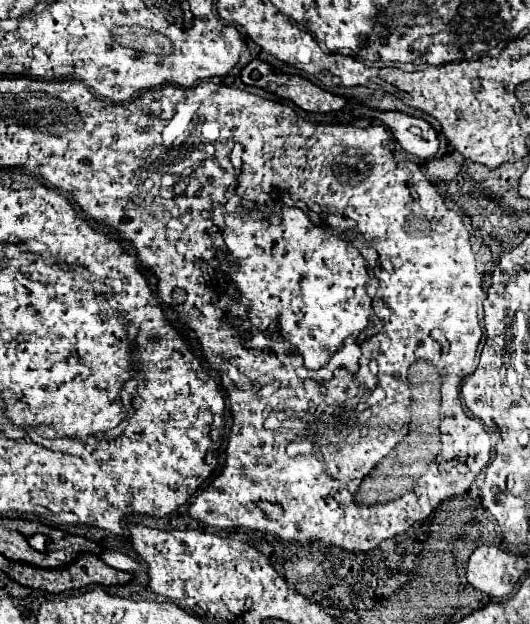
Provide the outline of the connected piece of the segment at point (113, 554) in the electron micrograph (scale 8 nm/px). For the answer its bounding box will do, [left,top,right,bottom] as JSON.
[100,551,142,571]

